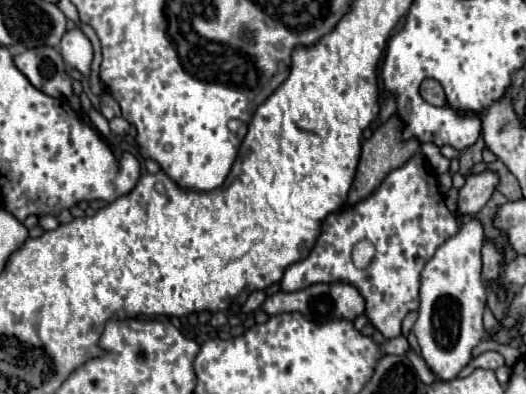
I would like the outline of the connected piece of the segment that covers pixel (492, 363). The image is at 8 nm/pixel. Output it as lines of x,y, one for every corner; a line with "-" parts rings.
486,351
486,353
482,353
480,357
476,357
474,361
470,361
460,373
458,373
458,377
466,377
466,375
470,375
474,369
478,369
478,367
482,367
482,369
498,369
498,367
502,367
504,365
504,357
500,355
500,353
496,353
496,351

